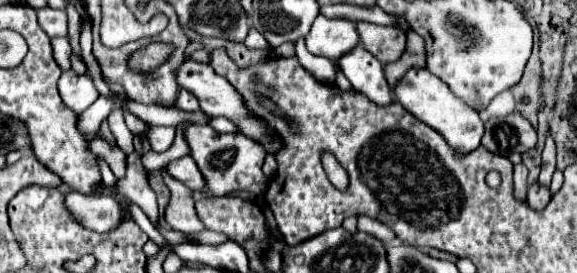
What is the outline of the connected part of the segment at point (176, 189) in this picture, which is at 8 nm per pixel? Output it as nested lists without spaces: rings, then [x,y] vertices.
[[[162,171],[162,175],[164,175],[164,183],[171,193],[166,213],[164,213],[166,223],[180,233],[202,231],[204,225],[196,215],[192,191],[181,181],[174,181],[166,171]]]

